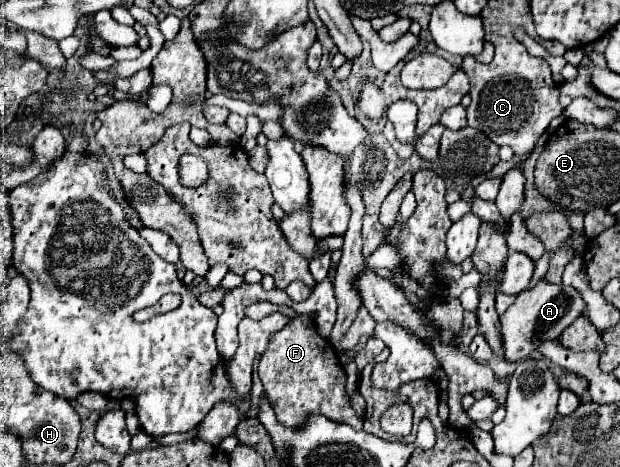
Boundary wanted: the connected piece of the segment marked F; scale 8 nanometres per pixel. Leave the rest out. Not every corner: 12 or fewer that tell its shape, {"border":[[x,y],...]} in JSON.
{"border":[[272,303],[258,321],[286,313],[258,375],[282,425],[310,415],[362,429],[346,373],[314,321]]}

